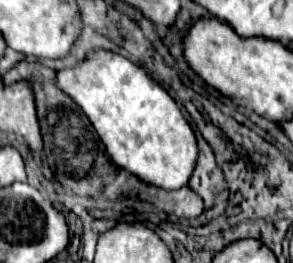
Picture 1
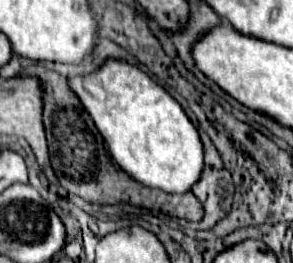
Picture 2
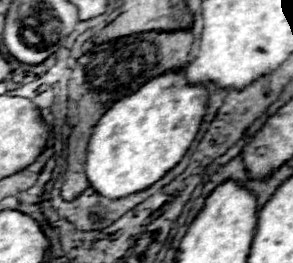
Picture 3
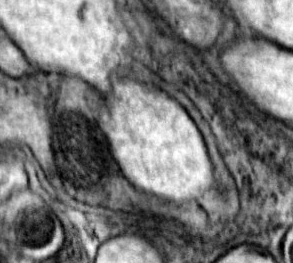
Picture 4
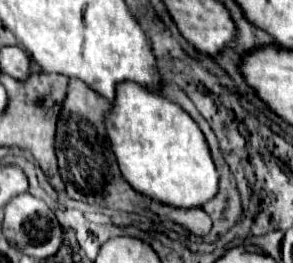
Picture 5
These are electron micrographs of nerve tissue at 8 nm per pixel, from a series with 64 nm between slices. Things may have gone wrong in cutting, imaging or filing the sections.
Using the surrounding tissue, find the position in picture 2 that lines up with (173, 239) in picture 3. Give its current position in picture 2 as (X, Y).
(257, 119)

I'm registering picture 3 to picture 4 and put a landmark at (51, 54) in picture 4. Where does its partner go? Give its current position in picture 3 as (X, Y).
(211, 27)

